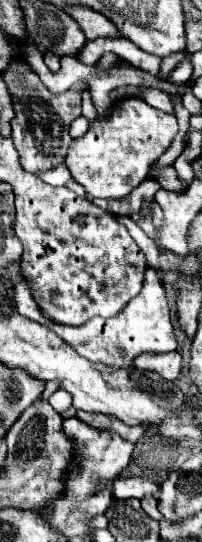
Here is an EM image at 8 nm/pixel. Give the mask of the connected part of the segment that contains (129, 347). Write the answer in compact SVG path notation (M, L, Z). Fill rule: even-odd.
M147 266L141 292L113 317L91 318L83 326L63 326L51 320L41 320L59 338L63 338L77 354L91 362L101 362L115 368L129 368L135 357L143 352L173 352L177 350L177 340L171 326L171 312L165 298L165 288L161 276L153 266Z

